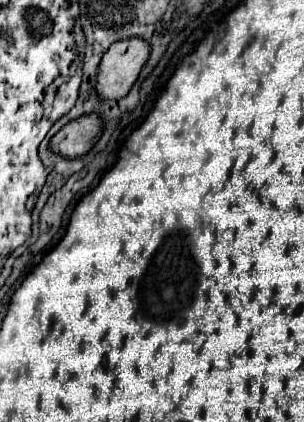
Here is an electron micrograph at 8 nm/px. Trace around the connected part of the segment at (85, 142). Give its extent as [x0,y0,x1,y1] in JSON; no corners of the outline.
[49,113,101,159]

